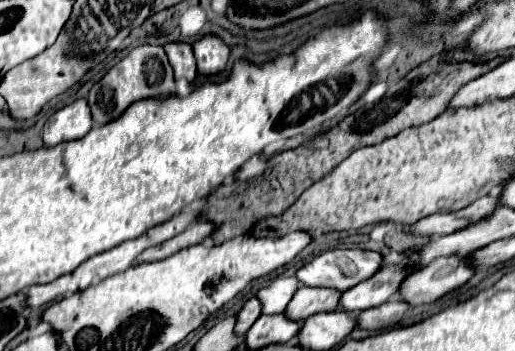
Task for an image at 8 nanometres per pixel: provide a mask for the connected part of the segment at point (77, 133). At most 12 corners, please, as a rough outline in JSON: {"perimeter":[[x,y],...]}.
{"perimeter":[[81,98],[55,112],[43,128],[43,144],[83,138],[93,128]]}

